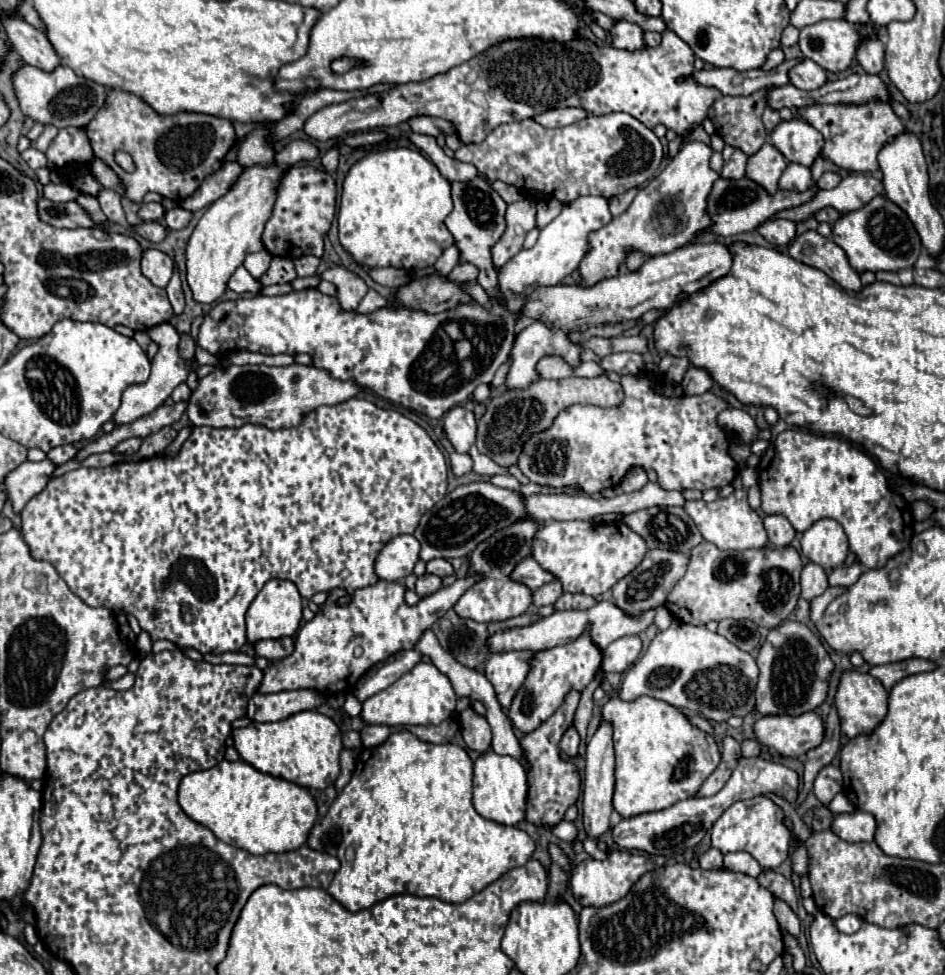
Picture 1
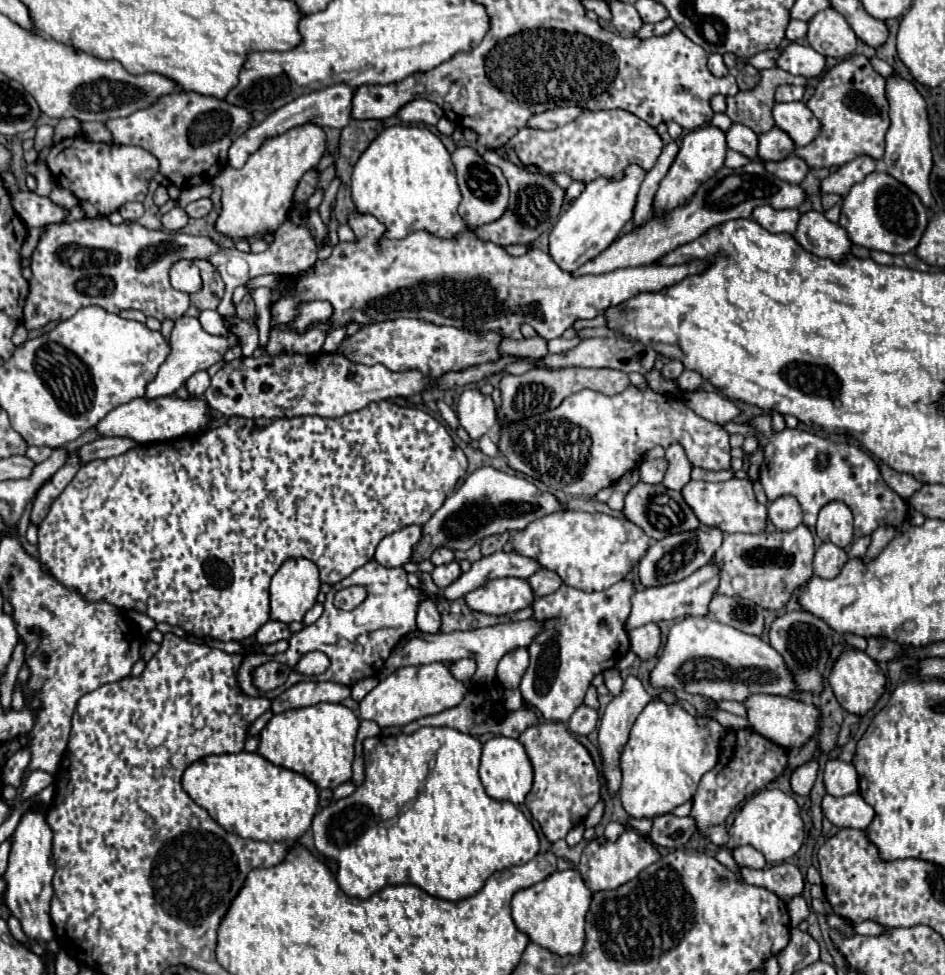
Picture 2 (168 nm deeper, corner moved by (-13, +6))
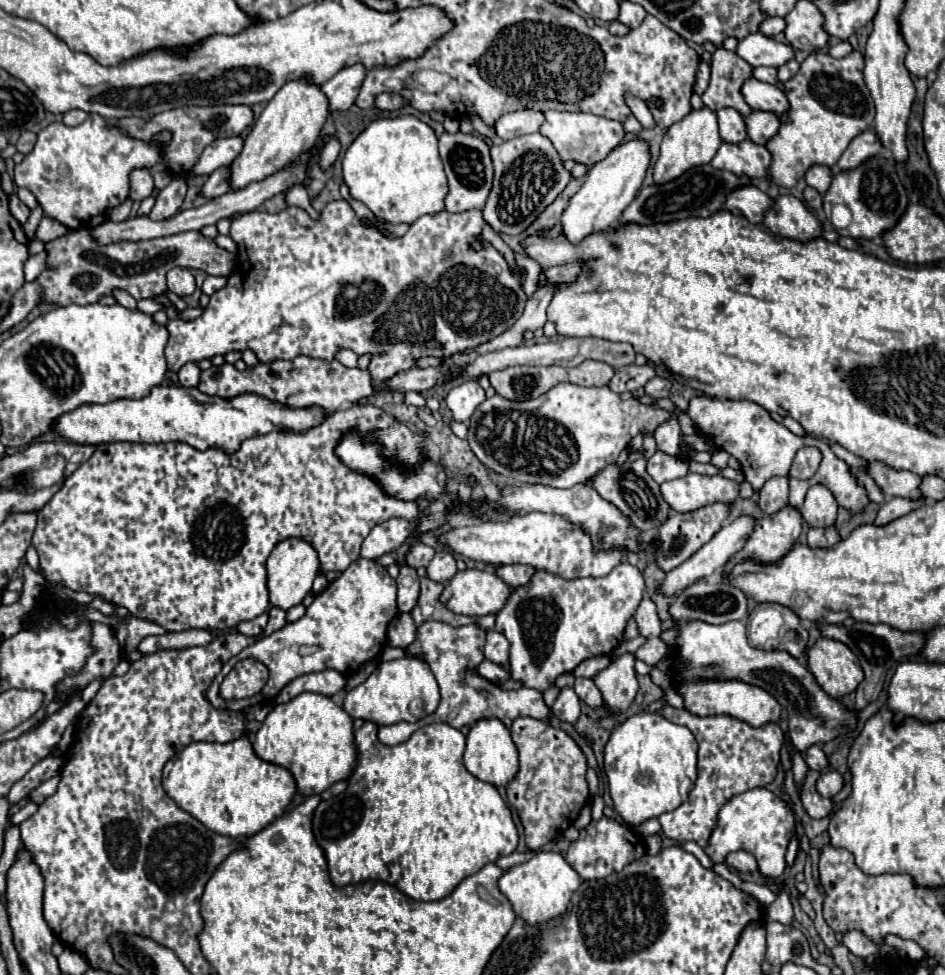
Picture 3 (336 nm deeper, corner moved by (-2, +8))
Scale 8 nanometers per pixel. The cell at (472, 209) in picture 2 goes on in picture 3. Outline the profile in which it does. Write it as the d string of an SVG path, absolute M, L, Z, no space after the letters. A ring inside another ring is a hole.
M443 133L439 137L439 153L445 165L445 175L449 179L449 193L445 197L445 207L451 213L461 213L469 209L483 209L493 181L493 165L489 155L489 145L475 133Z

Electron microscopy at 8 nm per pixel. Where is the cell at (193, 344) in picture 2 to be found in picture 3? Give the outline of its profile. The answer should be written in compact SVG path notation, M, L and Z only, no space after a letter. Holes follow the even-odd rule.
M343 199L325 205L325 209L319 213L319 219L311 219L311 215L301 207L285 207L279 213L267 213L267 211L241 213L233 219L231 233L229 233L231 239L237 243L237 265L233 267L233 273L229 273L227 285L211 295L207 309L195 321L185 323L181 319L173 319L167 323L167 331L169 331L169 343L165 347L167 367L171 371L179 371L189 361L199 363L199 361L211 359L215 355L225 355L229 351L245 351L245 349L251 349L261 363L269 363L269 361L277 361L277 359L291 361L299 355L307 355L307 357L315 357L315 359L323 359L323 361L333 361L337 351L351 349L359 357L365 353L373 353L371 363L369 363L369 373L373 373L375 381L387 381L389 377L395 377L397 373L401 373L401 369L411 369L417 363L417 359L421 359L421 357L449 357L457 351L477 347L477 345L505 333L517 321L517 317L521 317L523 307L527 303L527 297L519 285L519 277L515 273L511 273L507 261L493 245L483 241L481 251L469 249L469 243L475 241L475 237L481 233L483 223L485 223L485 219L483 219L481 209L469 209L465 213L449 213L447 209L443 209L441 213L423 215L421 219L417 219L411 225L411 229L407 231L407 235L387 239L377 229L361 225L355 211Z

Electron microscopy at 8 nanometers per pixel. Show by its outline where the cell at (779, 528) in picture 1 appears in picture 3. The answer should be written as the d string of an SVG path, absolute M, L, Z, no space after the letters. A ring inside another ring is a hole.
M771 477L759 491L759 505L765 513L775 513L787 503L789 477Z

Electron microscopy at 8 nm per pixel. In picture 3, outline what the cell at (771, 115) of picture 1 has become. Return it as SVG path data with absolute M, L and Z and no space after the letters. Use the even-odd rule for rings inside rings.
M755 67L753 69L753 77L757 77L759 81L777 85L777 69L775 67Z

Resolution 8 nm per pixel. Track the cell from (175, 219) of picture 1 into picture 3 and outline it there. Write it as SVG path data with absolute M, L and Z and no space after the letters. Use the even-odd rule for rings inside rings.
M221 167L221 169L213 171L209 175L209 179L205 181L203 195L213 199L213 197L219 197L219 195L227 193L229 189L231 189L231 185L229 185L229 167Z

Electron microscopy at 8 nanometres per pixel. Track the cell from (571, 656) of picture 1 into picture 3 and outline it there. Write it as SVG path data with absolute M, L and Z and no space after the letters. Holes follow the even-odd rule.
M627 561L605 577L563 579L537 569L529 585L513 587L507 603L495 613L495 629L511 643L511 679L543 691L555 677L571 673L587 657L609 655L623 641L625 625L641 603L643 591L643 575Z

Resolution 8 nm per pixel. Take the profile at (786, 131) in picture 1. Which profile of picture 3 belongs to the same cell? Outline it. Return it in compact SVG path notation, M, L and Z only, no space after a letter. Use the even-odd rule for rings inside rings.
M749 77L743 85L741 85L741 93L745 103L751 109L759 109L759 111L773 111L777 115L783 115L789 107L785 93L769 83L757 81L755 77Z

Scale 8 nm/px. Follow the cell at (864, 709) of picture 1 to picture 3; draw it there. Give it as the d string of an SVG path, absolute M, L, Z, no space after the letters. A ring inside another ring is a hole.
M817 639L807 649L807 665L831 697L845 697L863 681L863 671L851 649L835 639Z

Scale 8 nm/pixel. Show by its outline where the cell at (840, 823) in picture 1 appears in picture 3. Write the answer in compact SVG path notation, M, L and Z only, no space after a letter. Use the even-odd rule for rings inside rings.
M809 769L807 775L805 775L805 781L803 781L803 787L801 787L801 803L805 807L805 811L813 817L813 819L821 819L821 817L827 817L831 811L833 811L833 803L825 797L821 797L815 789L815 783L817 783L817 777L819 773Z

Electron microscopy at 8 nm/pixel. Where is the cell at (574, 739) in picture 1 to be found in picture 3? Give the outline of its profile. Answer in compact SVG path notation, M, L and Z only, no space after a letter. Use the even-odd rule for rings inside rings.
M565 687L559 691L555 703L551 705L551 711L557 719L567 721L567 723L575 723L581 715L581 701L577 697L577 693L573 691L573 687Z

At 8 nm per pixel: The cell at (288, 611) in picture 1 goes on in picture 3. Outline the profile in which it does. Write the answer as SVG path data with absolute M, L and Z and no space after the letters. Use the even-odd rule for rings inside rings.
M289 537L277 543L267 559L267 575L269 575L267 587L269 587L271 605L281 607L283 611L287 611L293 605L299 605L303 597L311 591L317 573L319 573L319 557L313 545L309 545L309 541L301 541L299 537Z

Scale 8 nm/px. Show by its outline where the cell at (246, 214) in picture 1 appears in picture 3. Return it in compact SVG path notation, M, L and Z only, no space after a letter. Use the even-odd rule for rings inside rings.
M301 77L301 81L287 81L267 103L261 117L251 127L241 155L231 163L231 187L241 189L251 181L261 181L267 175L283 169L287 163L299 157L299 153L307 151L315 145L323 123L329 115L329 99L321 93L321 85L313 85L309 77Z

